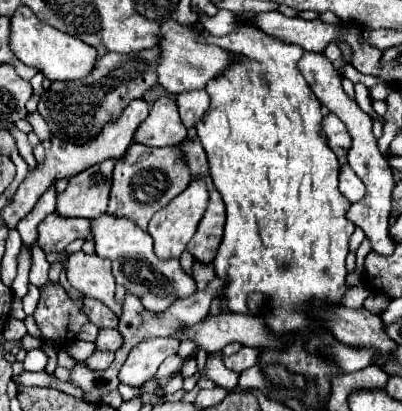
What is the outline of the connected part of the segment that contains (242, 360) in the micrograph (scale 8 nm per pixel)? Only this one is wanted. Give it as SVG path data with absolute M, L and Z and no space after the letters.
M241 347L241 351L235 353L233 357L227 357L223 353L219 353L219 357L223 359L223 363L225 363L227 369L231 369L235 373L241 373L241 371L245 371L245 369L249 369L249 367L253 367L253 365L259 363L261 351L249 349L249 347Z

